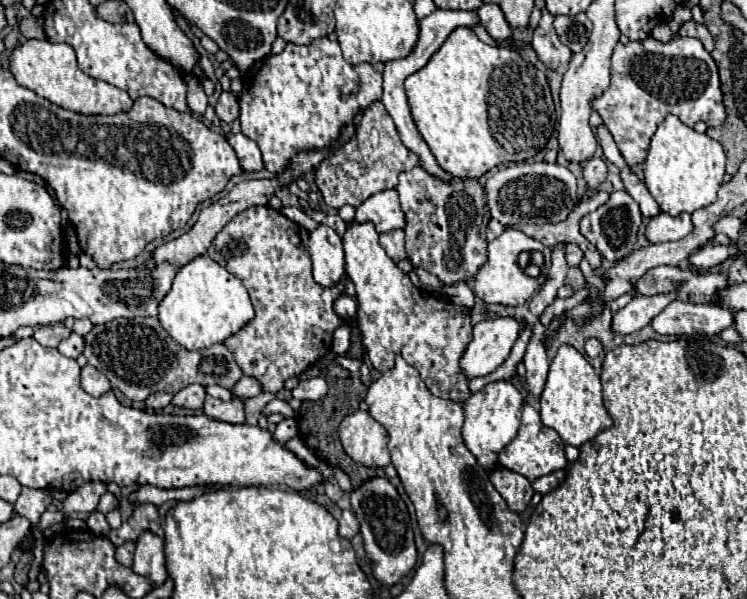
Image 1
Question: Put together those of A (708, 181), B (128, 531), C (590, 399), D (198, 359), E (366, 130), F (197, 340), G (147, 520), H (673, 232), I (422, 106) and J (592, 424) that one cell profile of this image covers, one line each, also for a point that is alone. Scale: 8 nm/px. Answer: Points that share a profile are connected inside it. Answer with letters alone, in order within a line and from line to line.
A
B G
C J
D
E
F
H
I

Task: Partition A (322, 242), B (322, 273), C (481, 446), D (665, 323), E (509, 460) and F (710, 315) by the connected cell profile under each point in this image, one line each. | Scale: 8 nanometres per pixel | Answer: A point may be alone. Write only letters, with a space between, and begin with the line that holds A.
A B
C
D F
E

